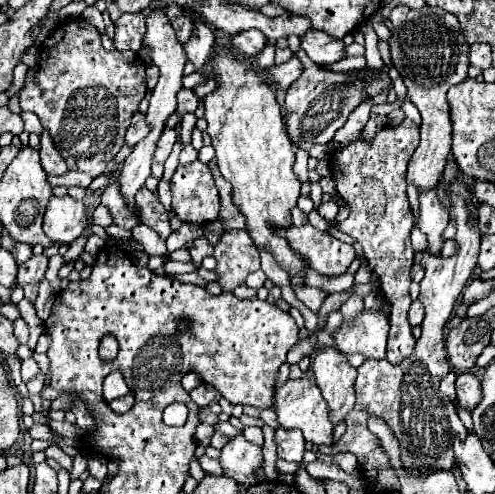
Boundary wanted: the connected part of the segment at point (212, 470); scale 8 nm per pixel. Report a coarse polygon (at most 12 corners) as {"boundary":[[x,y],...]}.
{"boundary":[[203,455],[200,466],[206,473],[222,475],[223,469],[218,459]]}

